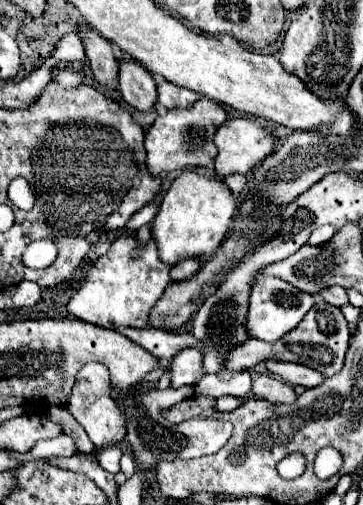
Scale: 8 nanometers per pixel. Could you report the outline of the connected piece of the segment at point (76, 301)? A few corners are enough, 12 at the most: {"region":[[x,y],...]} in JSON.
{"region":[[122,235],[68,303],[76,319],[142,329],[172,283],[154,239]]}

